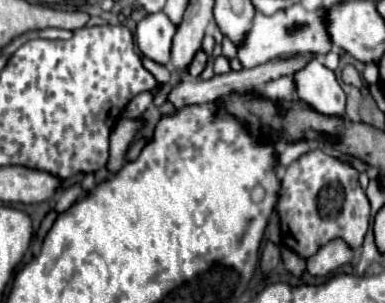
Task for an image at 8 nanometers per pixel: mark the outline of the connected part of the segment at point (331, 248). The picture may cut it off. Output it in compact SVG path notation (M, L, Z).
M334 239L330 243L326 243L314 257L308 259L308 271L312 275L328 275L330 271L350 263L354 259L354 249L342 241L342 239Z

